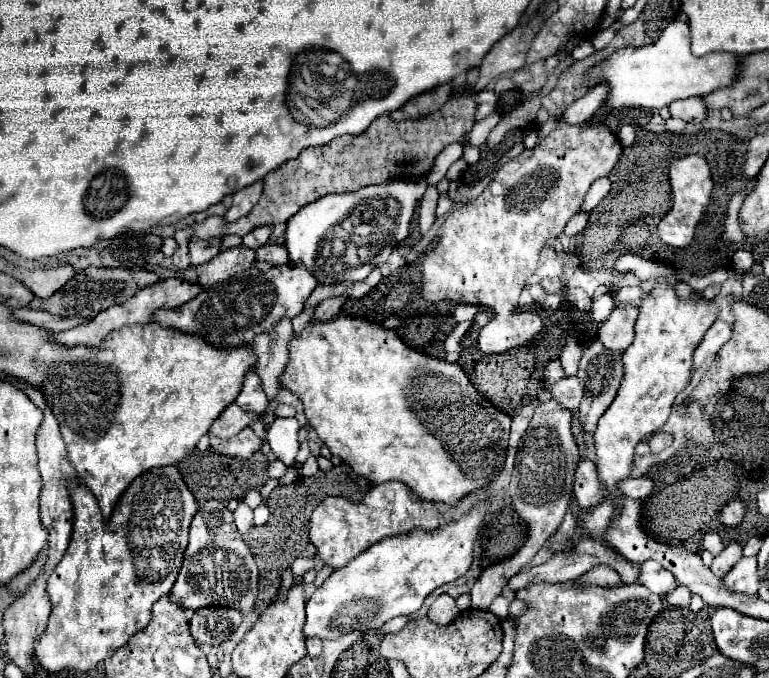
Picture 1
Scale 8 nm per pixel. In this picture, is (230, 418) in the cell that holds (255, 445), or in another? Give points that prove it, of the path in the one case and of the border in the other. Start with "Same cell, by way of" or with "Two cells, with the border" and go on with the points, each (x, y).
Two cells, with the border (210, 435), (227, 440), (242, 433), (243, 429), (250, 427)

